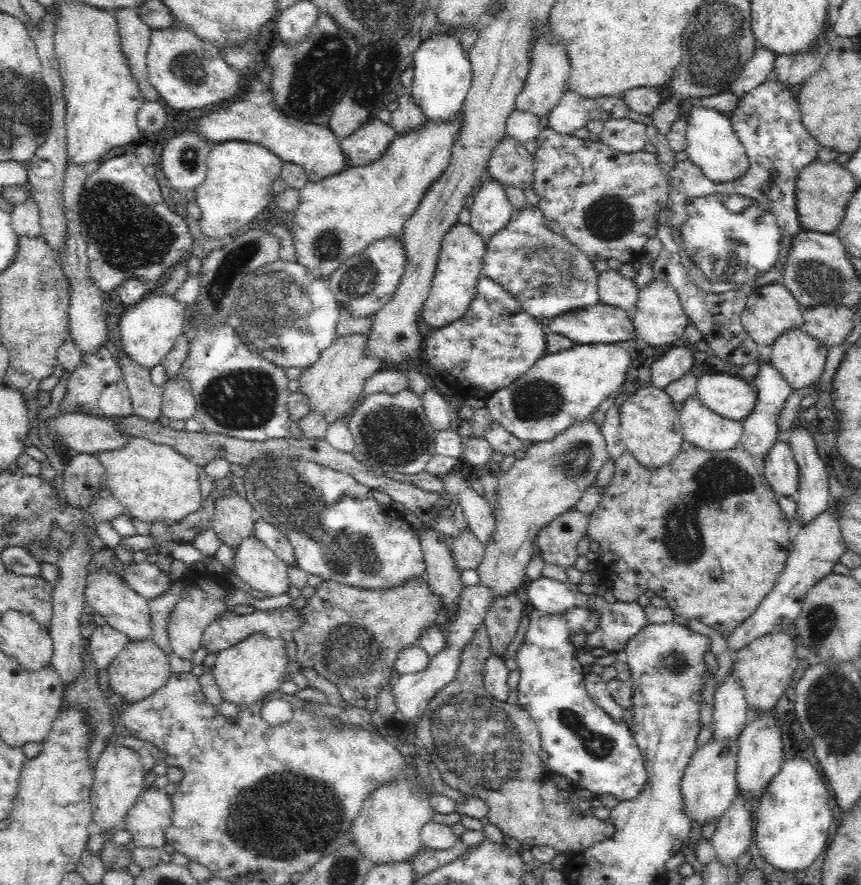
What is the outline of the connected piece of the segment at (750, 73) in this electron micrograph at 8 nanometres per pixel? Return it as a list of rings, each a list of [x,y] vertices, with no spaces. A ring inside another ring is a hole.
[[[756,43],[754,56],[744,64],[744,68],[736,80],[728,85],[725,92],[739,101],[750,90],[760,86],[771,77],[775,58],[774,52],[770,52],[767,48],[762,48],[759,43]]]

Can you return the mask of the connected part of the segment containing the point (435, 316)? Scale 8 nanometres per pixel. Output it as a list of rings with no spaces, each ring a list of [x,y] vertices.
[[[468,223],[452,225],[441,240],[435,275],[422,306],[422,318],[428,326],[442,328],[460,320],[476,296],[476,284],[482,273],[487,242]]]

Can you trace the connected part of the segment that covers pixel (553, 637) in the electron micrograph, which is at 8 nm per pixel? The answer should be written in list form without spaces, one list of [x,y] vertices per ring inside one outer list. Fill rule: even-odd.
[[[573,609],[562,617],[540,617],[538,611],[530,613],[533,613],[532,620],[528,622],[524,644],[516,654],[517,668],[521,673],[517,692],[520,706],[529,712],[539,729],[539,755],[544,766],[555,779],[561,782],[571,780],[578,790],[590,790],[596,795],[613,794],[622,802],[636,800],[648,784],[646,763],[628,725],[622,720],[612,720],[588,694],[583,666],[576,660],[575,648],[568,641],[568,635],[573,632],[591,633],[595,629],[598,615],[590,609]]]

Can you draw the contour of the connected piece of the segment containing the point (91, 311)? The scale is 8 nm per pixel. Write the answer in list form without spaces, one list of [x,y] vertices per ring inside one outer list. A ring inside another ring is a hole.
[[[68,164],[66,176],[64,176],[63,205],[65,212],[66,230],[63,236],[62,248],[55,253],[55,259],[64,276],[67,277],[69,290],[69,305],[67,310],[69,337],[76,345],[83,357],[96,355],[101,348],[105,348],[108,342],[108,324],[106,312],[103,306],[103,293],[95,285],[95,280],[89,271],[89,260],[87,255],[87,244],[81,235],[81,214],[79,211],[80,196],[83,184],[86,180],[85,172],[88,166],[79,164]]]

